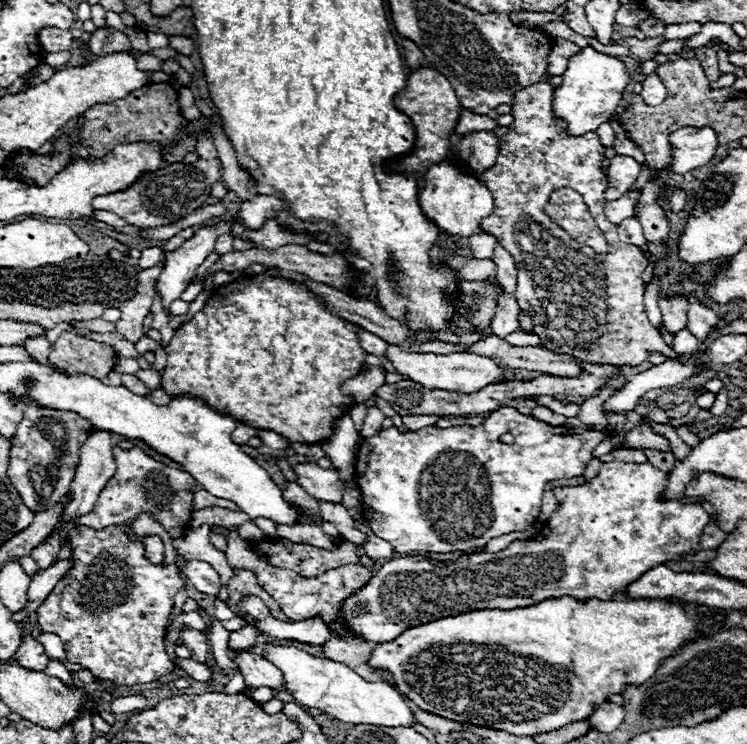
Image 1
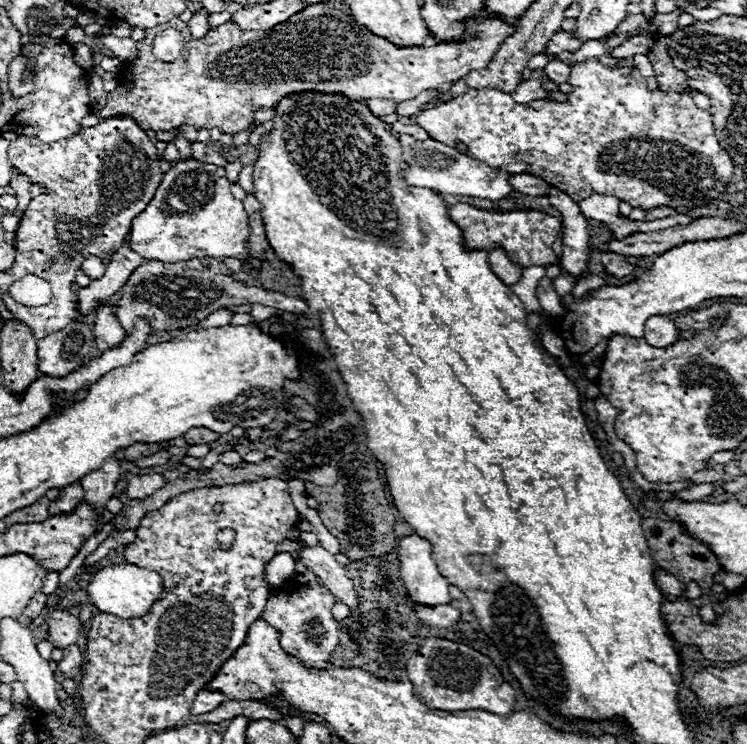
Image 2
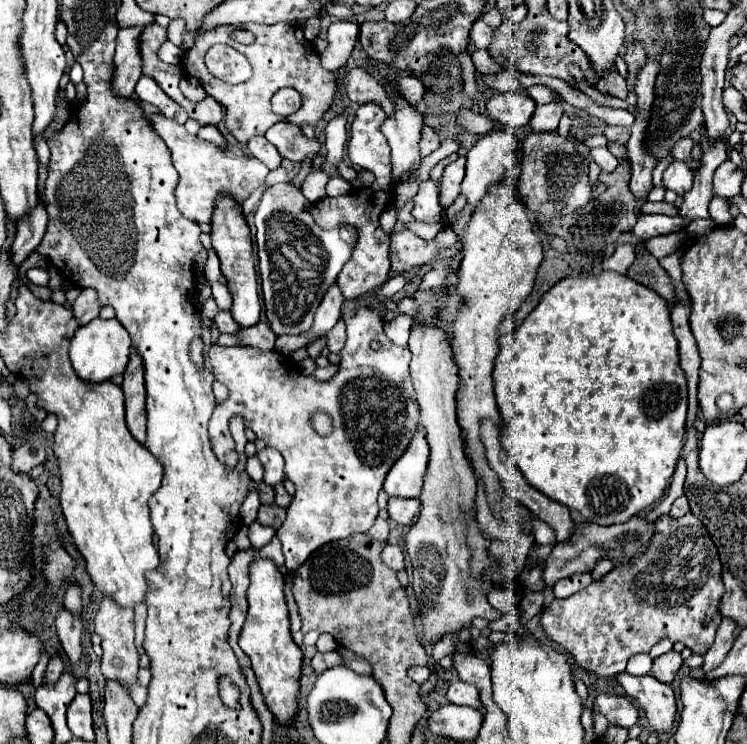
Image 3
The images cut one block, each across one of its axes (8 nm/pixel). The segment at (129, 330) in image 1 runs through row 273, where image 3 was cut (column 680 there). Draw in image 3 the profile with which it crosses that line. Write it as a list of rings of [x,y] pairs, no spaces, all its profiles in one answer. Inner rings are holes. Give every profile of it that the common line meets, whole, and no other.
[[[680,138],[676,142],[676,146],[674,146],[674,158],[676,160],[684,160],[694,172],[698,172],[700,170],[700,162],[692,158],[692,154],[690,154],[692,152],[692,146],[694,146],[694,142],[690,138]]]

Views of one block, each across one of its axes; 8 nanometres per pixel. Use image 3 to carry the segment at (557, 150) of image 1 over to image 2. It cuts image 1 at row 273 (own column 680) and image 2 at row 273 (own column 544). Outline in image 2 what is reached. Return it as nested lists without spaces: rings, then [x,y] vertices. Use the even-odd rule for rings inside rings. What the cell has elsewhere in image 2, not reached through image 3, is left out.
[[[602,252],[600,254],[600,262],[606,268],[606,274],[614,276],[614,278],[626,278],[630,274],[634,274],[634,266],[626,262],[624,256],[614,254],[614,252]]]

